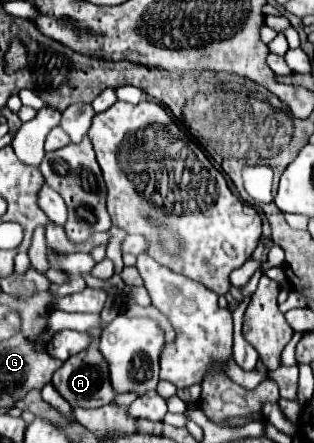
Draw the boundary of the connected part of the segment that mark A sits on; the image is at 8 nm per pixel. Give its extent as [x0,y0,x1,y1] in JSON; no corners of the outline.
[52,343,116,407]

